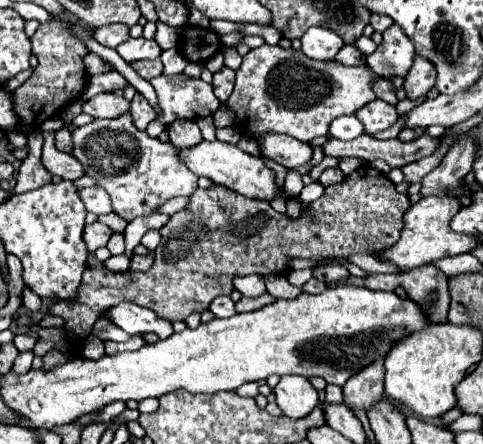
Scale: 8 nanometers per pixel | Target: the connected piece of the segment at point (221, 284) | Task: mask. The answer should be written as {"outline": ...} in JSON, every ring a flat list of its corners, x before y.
{"outline":[[362,166,344,178,344,182,328,186,324,194,312,202,316,222,310,222,308,216,288,220,286,214,274,212,268,202,248,200,214,184,202,190,202,194,196,190,188,206,172,214,160,228,162,242,154,250,154,264,150,270,112,272,104,264,92,264,82,276,78,302,56,302,50,314,60,316,66,332,76,338,86,338,96,318,100,318,106,308,120,302,150,308,170,322,186,320,192,312,208,310,216,296,232,294,232,280,236,276,280,276,292,270,290,260,294,258,334,258,352,252,368,254,370,250,396,244,404,214,410,206,410,198,396,192,394,184,372,166]]}

